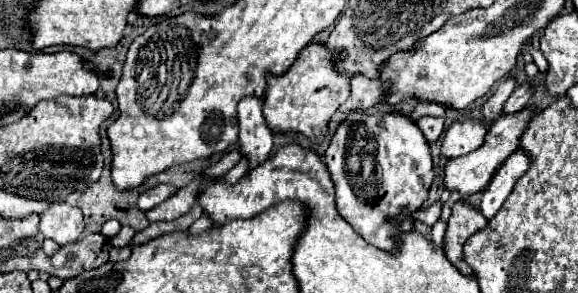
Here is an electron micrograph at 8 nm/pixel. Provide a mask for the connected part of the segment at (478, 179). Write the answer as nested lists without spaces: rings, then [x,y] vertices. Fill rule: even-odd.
[[[526,107],[526,109],[522,109],[522,111],[514,113],[514,115],[500,115],[500,119],[496,123],[492,123],[492,127],[490,127],[490,131],[486,135],[486,141],[484,141],[484,145],[480,149],[468,153],[468,155],[450,159],[450,163],[444,169],[446,187],[450,191],[456,189],[460,195],[472,195],[472,193],[478,193],[478,191],[486,189],[486,185],[490,183],[494,173],[500,169],[500,165],[518,149],[520,137],[524,133],[524,129],[528,127],[532,115],[534,115],[534,109],[530,109],[530,107]]]

